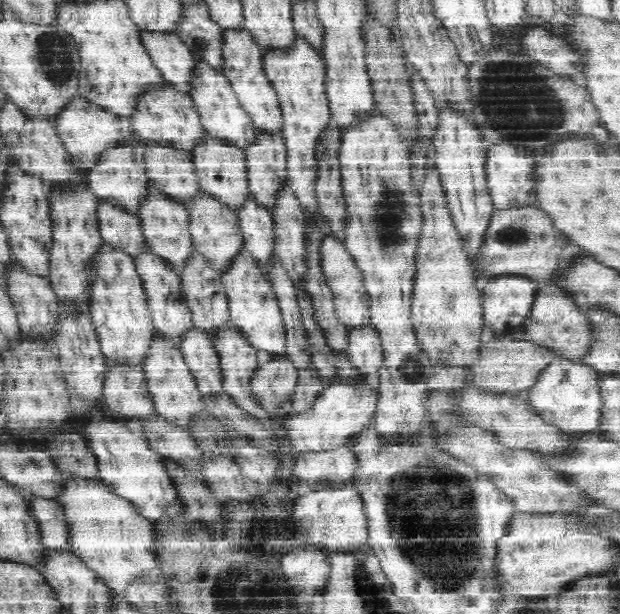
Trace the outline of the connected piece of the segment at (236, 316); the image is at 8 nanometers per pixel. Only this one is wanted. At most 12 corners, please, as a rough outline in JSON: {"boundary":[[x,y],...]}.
{"boundary":[[243,250],[221,274],[228,326],[274,357],[286,326],[269,276]]}

